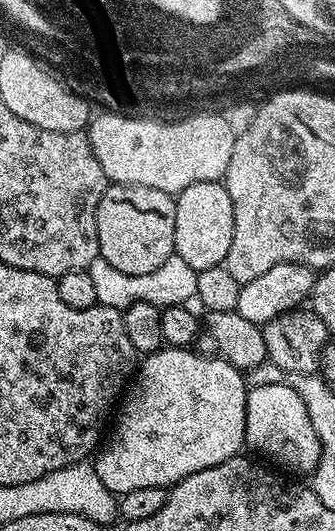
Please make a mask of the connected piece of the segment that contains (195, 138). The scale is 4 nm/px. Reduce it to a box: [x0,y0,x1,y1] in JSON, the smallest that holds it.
[87,111,236,195]

